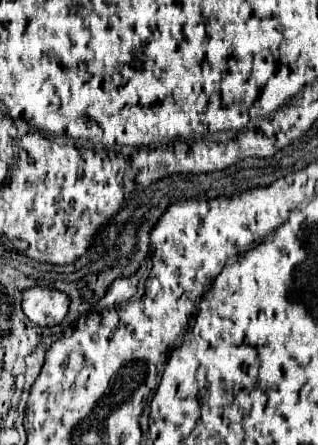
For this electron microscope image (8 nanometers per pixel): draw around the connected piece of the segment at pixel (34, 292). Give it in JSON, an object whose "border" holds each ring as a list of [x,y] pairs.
{"border":[[[31,287],[23,291],[23,311],[33,323],[45,323],[53,319],[61,323],[69,311],[69,297],[57,289]]]}

